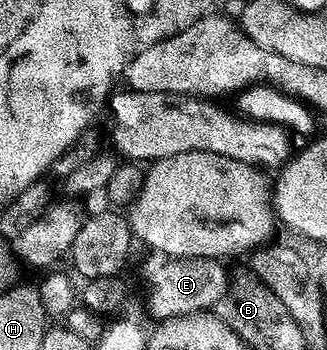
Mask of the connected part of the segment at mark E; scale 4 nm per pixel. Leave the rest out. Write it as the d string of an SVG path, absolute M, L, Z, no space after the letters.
M181 257L162 262L164 263L150 269L146 274L150 279L146 290L146 312L154 322L209 311L227 292L230 278L219 259Z

